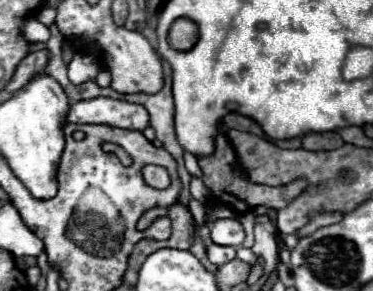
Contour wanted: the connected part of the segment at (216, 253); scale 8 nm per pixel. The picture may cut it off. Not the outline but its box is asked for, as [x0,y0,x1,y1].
[207,244,235,266]

